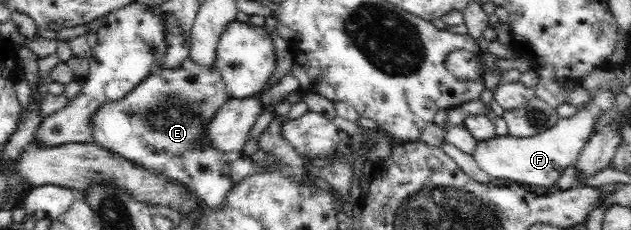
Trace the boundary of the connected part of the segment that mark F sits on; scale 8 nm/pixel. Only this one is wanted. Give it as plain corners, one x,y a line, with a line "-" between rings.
608,83
606,91
597,89
596,98
590,104
575,108
572,116
560,116
557,125
550,127
547,132
542,132
540,135
518,139
507,134
504,137
495,136
479,142
473,153
477,165
481,171
493,179
505,179
518,185
525,183
526,186
537,185
537,187
546,188
558,186
559,178
565,169
573,165
579,152
592,136
592,125
596,113
609,108
614,101
611,86

